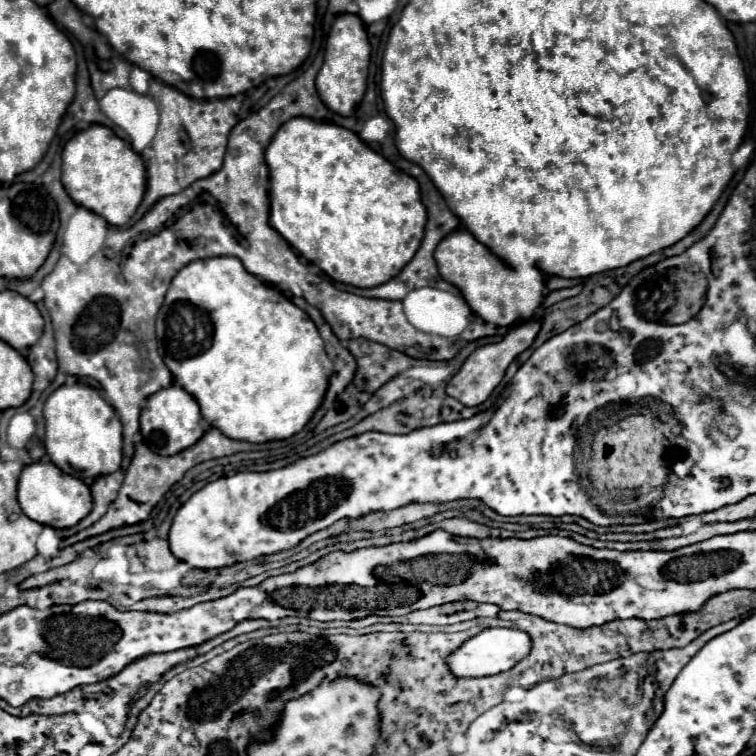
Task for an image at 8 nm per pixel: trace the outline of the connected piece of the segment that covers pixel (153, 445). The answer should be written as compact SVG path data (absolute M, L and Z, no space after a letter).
M171 384L151 394L145 402L145 408L141 410L143 442L149 444L149 448L161 456L175 456L191 448L203 436L203 432L205 432L205 424L199 412L199 404L179 384Z

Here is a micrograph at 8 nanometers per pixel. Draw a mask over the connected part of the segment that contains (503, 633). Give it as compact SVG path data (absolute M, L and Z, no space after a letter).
M487 628L477 636L469 638L453 656L449 656L449 668L455 676L493 676L499 672L511 670L517 662L521 662L531 652L531 636L523 630L515 628Z

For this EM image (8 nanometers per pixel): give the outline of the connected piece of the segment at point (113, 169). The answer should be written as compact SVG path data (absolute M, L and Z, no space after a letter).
M93 124L87 130L81 130L79 134L75 134L65 144L61 158L63 158L61 182L63 182L67 194L71 196L71 200L75 204L79 204L79 206L83 206L83 208L87 208L91 212L97 212L99 216L103 216L113 226L123 226L123 224L129 222L129 218L137 210L139 202L143 200L143 192L145 192L145 162L127 142L117 138L111 128Z

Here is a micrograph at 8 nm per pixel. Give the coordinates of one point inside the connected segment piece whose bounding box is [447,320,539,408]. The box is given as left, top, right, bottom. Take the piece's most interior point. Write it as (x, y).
(481, 373)

